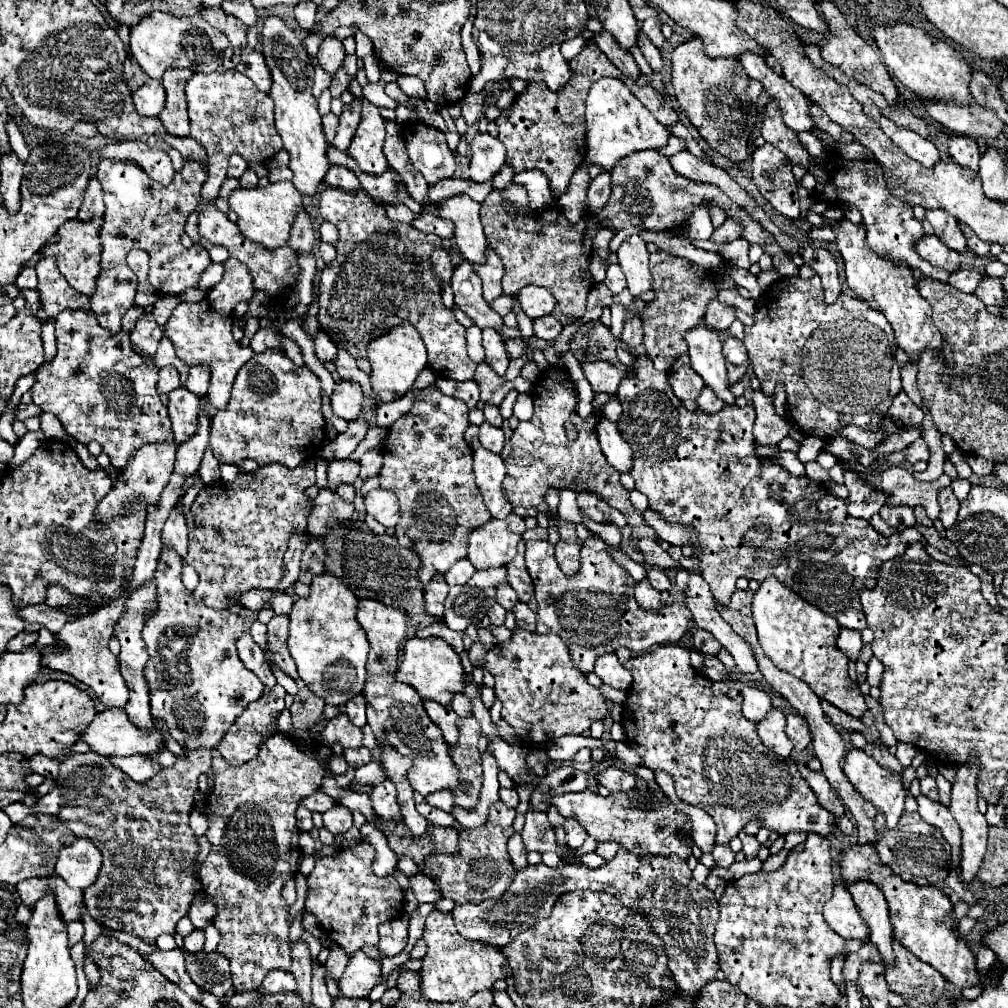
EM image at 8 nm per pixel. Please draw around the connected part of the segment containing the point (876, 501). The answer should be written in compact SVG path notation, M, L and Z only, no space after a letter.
M848 471L846 473L846 487L850 489L850 497L848 497L848 513L852 517L858 519L870 519L872 515L876 515L880 511L880 507L884 505L884 493L878 489L874 489L870 483L864 481L862 475Z

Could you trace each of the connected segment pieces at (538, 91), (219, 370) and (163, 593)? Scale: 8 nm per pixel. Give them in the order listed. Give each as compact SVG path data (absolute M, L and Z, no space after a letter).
M588 41L584 45L584 49L570 61L570 81L560 89L560 91L550 91L544 83L534 83L530 81L526 91L518 93L514 103L502 111L502 115L496 119L498 125L498 139L506 145L508 153L506 153L506 163L514 169L514 173L520 171L530 171L538 169L548 177L550 183L550 191L552 191L552 199L558 199L566 189L568 189L568 181L572 177L572 173L582 165L582 161L586 157L586 121L585 121L585 104L586 93L588 87L598 81L600 77L620 77L624 79L624 75L620 73L620 69L616 69L608 57L596 47L596 43Z
M230 257L224 265L226 265L226 271L224 271L222 281L214 289L208 291L206 299L202 299L200 303L180 303L172 311L170 319L164 325L164 335L172 341L176 355L186 365L208 363L208 367L212 367L212 379L210 379L206 397L208 397L210 405L216 409L224 409L228 405L230 389L236 379L236 373L254 355L252 349L240 345L232 337L232 331L230 331L234 325L234 315L232 315L234 307L240 301L248 301L254 295L252 275L250 275L248 267L234 257Z
M168 547L168 549L162 549L160 559L158 559L158 565L156 565L156 573L154 573L156 583L158 583L158 609L156 609L154 613L146 615L146 625L144 625L144 631L142 631L142 637L144 637L146 647L148 647L148 655L150 655L148 665L146 665L146 671L144 671L146 681L148 681L148 685L150 685L150 707L152 707L152 717L164 721L166 727L168 727L168 731L170 731L170 735L172 735L184 749L196 749L196 747L212 747L212 749L214 749L214 747L220 743L220 739L226 735L228 727L236 721L236 717L240 715L240 711L244 711L244 707L246 707L248 703L252 703L252 701L256 701L256 699L262 697L264 685L260 683L260 679L256 679L256 675L252 675L252 671L248 671L248 669L240 663L240 657L236 655L236 645L234 645L234 643L236 643L236 639L244 633L244 619L242 619L240 615L234 615L234 613L226 611L226 609L220 609L220 611L218 611L218 609L204 607L204 603L202 603L202 601L196 601L196 599L192 597L192 591L188 591L188 589L184 587L182 577L180 577L180 571L182 571L182 557L180 557L174 549L170 549L170 547Z

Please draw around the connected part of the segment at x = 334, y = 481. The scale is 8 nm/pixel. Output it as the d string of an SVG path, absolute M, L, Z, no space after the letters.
M336 459L334 463L328 463L328 471L326 471L326 475L328 475L328 489L336 491L338 485L356 481L358 471L360 471L360 465L356 461L348 461L348 459L338 461Z

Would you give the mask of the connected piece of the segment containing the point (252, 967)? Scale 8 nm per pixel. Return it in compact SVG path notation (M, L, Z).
M282 733L266 739L258 755L248 763L234 767L224 761L224 757L212 751L212 769L216 775L216 783L212 793L208 795L206 815L210 821L208 841L212 843L212 851L202 863L202 887L206 895L216 903L218 915L214 925L218 927L222 941L218 951L228 957L230 973L236 991L254 991L264 981L264 975L274 969L290 971L290 937L288 937L288 911L290 907L284 903L280 891L288 879L292 879L298 871L300 847L298 847L298 827L296 827L296 807L300 799L312 795L320 789L324 769L316 759L308 757L292 739Z

